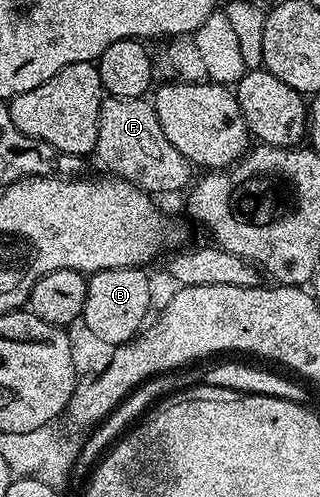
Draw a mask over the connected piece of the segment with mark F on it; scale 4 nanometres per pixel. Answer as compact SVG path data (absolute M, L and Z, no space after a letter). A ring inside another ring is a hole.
M145 97L102 99L98 139L94 145L96 158L107 166L111 175L131 182L151 195L166 194L169 190L185 191L191 185L192 164L164 136L153 105Z

